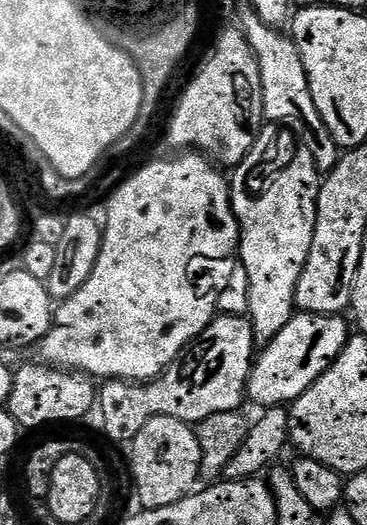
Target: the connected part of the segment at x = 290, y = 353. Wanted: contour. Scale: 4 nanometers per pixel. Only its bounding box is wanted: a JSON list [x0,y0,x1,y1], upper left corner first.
[247,314,349,409]

